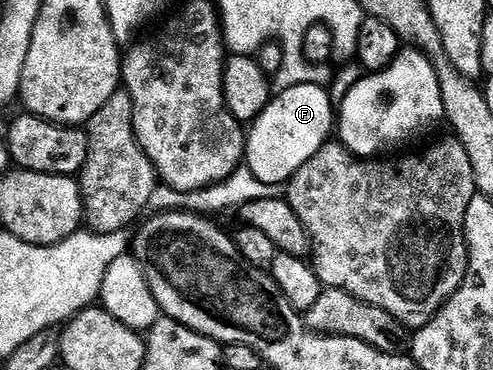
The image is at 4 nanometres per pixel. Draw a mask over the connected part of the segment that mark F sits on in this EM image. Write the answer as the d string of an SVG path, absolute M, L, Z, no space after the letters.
M318 84L298 85L281 95L269 98L266 109L254 120L246 135L246 166L258 181L287 184L296 170L306 165L306 161L310 161L310 157L314 157L314 153L318 153L318 149L322 149L329 142L331 135L328 134L331 131L333 134L334 131L334 99L332 103L331 98L333 96Z

